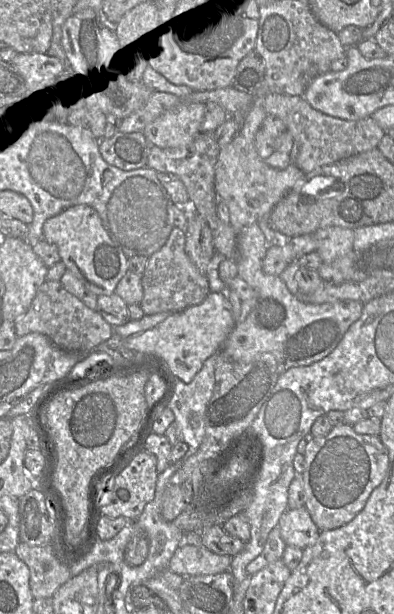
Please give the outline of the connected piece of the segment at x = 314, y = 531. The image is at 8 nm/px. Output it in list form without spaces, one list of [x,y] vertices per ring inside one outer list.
[[[305,507],[287,509],[280,517],[278,527],[286,545],[304,549],[316,543],[320,531]]]

